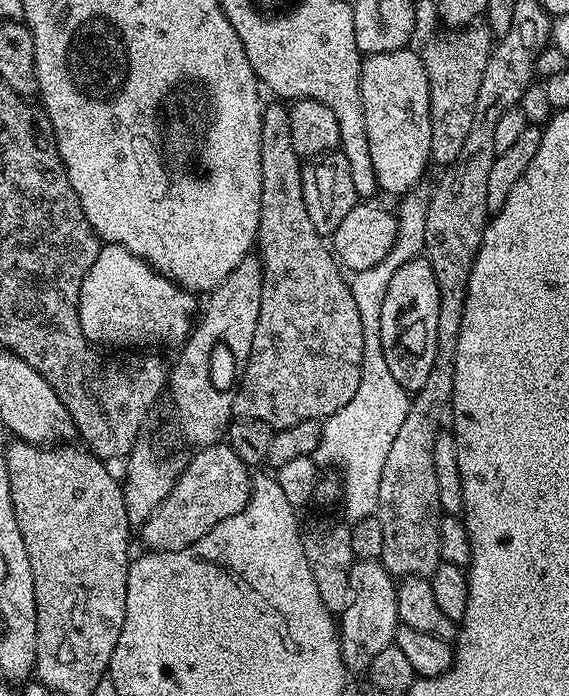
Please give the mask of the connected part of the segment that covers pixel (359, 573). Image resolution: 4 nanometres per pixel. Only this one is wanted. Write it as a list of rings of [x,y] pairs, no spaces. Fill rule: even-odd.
[[[356,560],[350,570],[350,598],[346,610],[338,616],[340,656],[349,673],[363,673],[381,650],[393,647],[400,624],[397,583],[380,560]]]

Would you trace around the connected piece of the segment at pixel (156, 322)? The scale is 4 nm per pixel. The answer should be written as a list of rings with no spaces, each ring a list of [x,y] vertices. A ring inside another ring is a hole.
[[[105,243],[103,247],[101,247],[100,249],[98,258],[94,258],[94,266],[90,266],[90,270],[86,274],[86,278],[82,278],[82,286],[80,287],[80,301],[77,302],[76,309],[78,310],[78,314],[80,315],[80,325],[82,326],[82,334],[86,334],[86,338],[92,341],[93,345],[101,346],[100,344],[113,344],[113,346],[116,347],[113,349],[116,350],[144,350],[147,349],[149,346],[156,346],[152,344],[176,344],[177,343],[176,345],[179,345],[181,342],[187,340],[194,327],[194,317],[197,315],[198,312],[198,300],[197,300],[197,304],[196,304],[196,300],[197,297],[193,295],[193,293],[190,293],[186,291],[186,289],[181,288],[179,284],[174,283],[174,281],[171,280],[170,278],[166,278],[161,272],[155,272],[155,270],[152,269],[152,267],[148,265],[146,261],[144,261],[144,259],[141,258],[141,256],[135,256],[134,254],[130,254],[130,250],[126,250],[120,244]]]

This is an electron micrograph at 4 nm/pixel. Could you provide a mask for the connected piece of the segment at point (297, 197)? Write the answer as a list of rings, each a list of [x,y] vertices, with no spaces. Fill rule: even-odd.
[[[283,103],[263,105],[262,114],[262,210],[260,211],[260,221],[256,231],[255,247],[258,249],[260,265],[262,266],[262,306],[258,306],[258,330],[254,330],[254,346],[250,346],[244,368],[244,381],[240,384],[240,393],[237,391],[234,396],[235,403],[244,407],[243,415],[249,420],[261,420],[270,425],[273,430],[298,426],[298,422],[317,422],[332,416],[350,398],[354,398],[354,393],[358,391],[358,382],[362,374],[362,318],[358,314],[358,306],[354,306],[354,294],[342,271],[331,247],[326,243],[325,237],[314,230],[314,222],[310,222],[310,214],[306,214],[306,202],[302,198],[302,158],[294,150],[294,138],[290,138],[290,114],[288,108]]]

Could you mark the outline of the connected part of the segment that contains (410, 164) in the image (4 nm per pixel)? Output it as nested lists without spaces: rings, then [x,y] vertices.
[[[411,47],[390,50],[386,54],[365,55],[360,61],[360,93],[362,94],[362,114],[366,118],[366,134],[370,142],[370,162],[374,162],[376,171],[376,186],[381,193],[389,192],[395,198],[403,197],[411,193],[412,188],[424,176],[424,170],[430,166],[432,158],[432,127],[430,126],[430,86],[428,85],[428,75],[424,69],[424,58],[419,51],[412,52]]]

